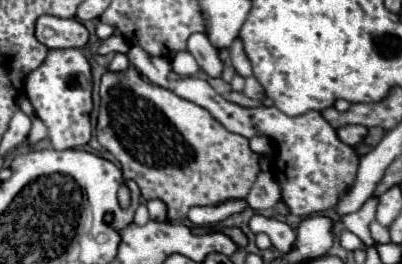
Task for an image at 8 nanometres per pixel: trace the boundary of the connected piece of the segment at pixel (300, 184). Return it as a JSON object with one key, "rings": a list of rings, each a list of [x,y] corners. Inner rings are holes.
{"rings":[[[140,48],[128,50],[130,62],[152,82],[164,88],[170,88],[180,98],[186,98],[202,108],[206,108],[224,128],[230,132],[242,134],[246,138],[254,138],[254,134],[268,136],[276,144],[276,180],[282,188],[282,200],[290,208],[292,214],[298,216],[312,216],[316,212],[324,212],[334,208],[340,196],[346,192],[346,188],[354,182],[356,170],[358,170],[358,154],[354,148],[344,144],[336,130],[322,118],[320,112],[306,112],[300,116],[286,116],[276,106],[258,106],[258,108],[242,108],[234,102],[224,100],[220,94],[214,92],[214,88],[196,76],[180,78],[180,80],[168,80],[168,60],[152,58],[146,52],[140,52]]]}

